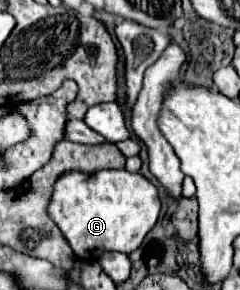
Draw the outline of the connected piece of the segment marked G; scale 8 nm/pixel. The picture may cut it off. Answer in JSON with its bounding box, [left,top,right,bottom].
[48,169,160,261]

